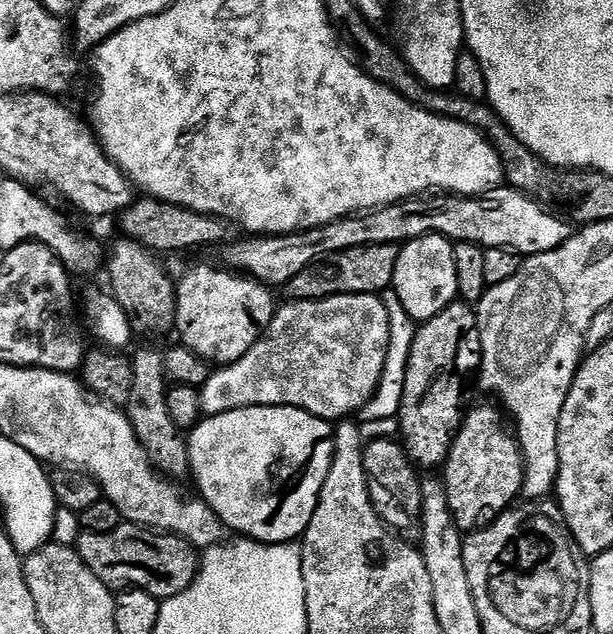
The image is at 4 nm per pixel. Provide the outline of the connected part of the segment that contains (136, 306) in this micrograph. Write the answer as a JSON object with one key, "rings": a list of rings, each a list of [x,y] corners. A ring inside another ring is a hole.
{"rings":[[[120,236],[119,241],[109,245],[109,256],[105,261],[105,274],[111,280],[110,292],[120,307],[127,312],[132,330],[147,337],[159,337],[175,329],[175,287],[169,274],[163,270],[158,256],[141,243]]]}

